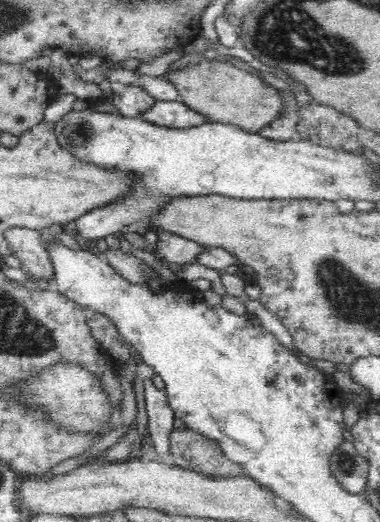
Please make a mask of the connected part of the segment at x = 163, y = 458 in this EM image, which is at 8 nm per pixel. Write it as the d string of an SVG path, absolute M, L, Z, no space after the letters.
M146 378L139 383L144 386L145 390L148 415L147 427L156 450L156 461L171 463L170 433L173 431L174 412L168 404L165 390L158 390L152 384L152 378Z

